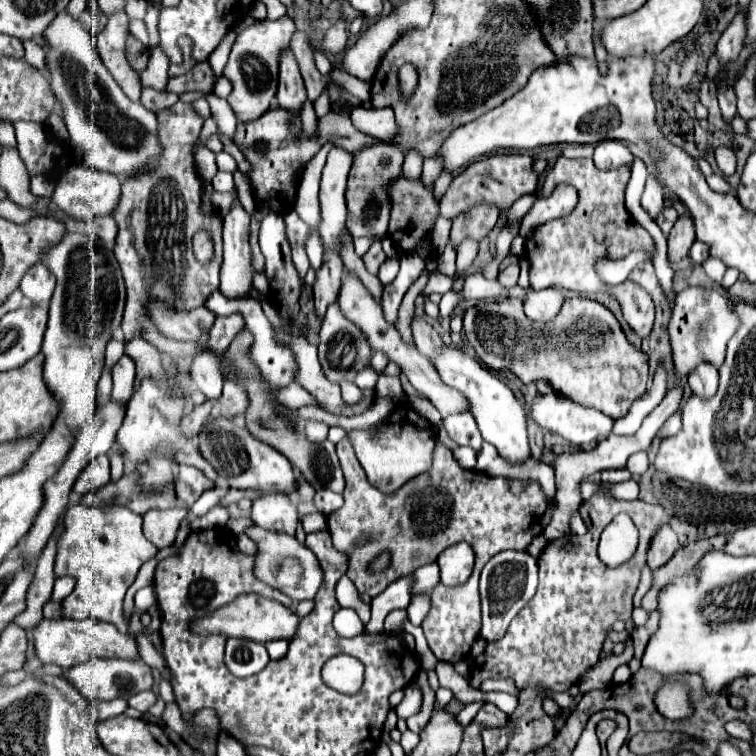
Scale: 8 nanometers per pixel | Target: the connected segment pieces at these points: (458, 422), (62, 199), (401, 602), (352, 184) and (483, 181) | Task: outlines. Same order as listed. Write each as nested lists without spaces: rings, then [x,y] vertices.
[[[469,412],[461,414],[451,414],[443,420],[443,428],[451,440],[455,440],[459,446],[471,446],[473,450],[479,452],[483,438],[479,434],[479,428]]]
[[[73,164],[59,174],[51,200],[75,220],[87,222],[97,216],[113,212],[113,204],[117,204],[119,194],[121,194],[121,182],[117,180],[117,176],[109,176],[107,172],[97,172],[95,168],[85,168],[85,164]]]
[[[411,574],[403,576],[403,578],[397,578],[379,596],[375,596],[371,600],[373,616],[371,616],[369,624],[365,626],[365,632],[381,632],[383,630],[383,620],[391,610],[409,606],[409,602],[411,602],[411,584],[413,584]]]
[[[371,144],[357,152],[353,160],[353,168],[347,184],[347,212],[349,212],[349,234],[353,238],[367,236],[373,240],[383,240],[387,236],[389,222],[389,198],[385,196],[385,180],[393,180],[393,176],[401,174],[403,152],[397,144]]]
[[[497,154],[469,164],[461,174],[457,174],[441,198],[441,216],[453,218],[459,212],[473,208],[479,202],[491,202],[499,208],[509,208],[515,200],[525,194],[533,194],[537,188],[537,174],[531,170],[533,158],[523,158],[519,154]]]

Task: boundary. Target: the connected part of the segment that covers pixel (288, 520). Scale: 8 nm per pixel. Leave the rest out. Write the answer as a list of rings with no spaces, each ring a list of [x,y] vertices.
[[[263,496],[253,500],[251,520],[265,530],[295,536],[299,514],[289,496]]]

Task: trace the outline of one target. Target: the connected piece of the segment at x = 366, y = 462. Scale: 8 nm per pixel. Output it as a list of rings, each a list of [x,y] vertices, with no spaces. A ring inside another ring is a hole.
[[[409,404],[405,408],[393,408],[389,420],[383,422],[381,432],[375,438],[371,438],[365,430],[351,430],[349,440],[369,482],[381,492],[395,492],[401,488],[401,484],[405,484],[405,480],[427,472],[433,448],[437,444],[431,424],[421,418]]]

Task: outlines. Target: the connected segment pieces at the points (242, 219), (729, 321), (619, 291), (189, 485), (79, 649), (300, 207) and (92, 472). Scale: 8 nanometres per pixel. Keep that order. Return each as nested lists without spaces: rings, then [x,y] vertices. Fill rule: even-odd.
[[[235,204],[225,216],[223,224],[223,266],[221,266],[221,292],[229,298],[249,294],[255,269],[251,264],[249,246],[249,214],[241,204]]]
[[[687,288],[677,294],[675,310],[669,322],[669,336],[673,346],[673,362],[681,376],[687,376],[703,360],[715,364],[717,368],[723,364],[725,344],[737,330],[737,316],[729,312],[729,304],[731,300],[725,294],[707,288]]]
[[[559,156],[545,172],[541,194],[549,194],[557,184],[571,184],[579,192],[579,202],[571,214],[555,218],[543,224],[529,240],[527,240],[527,258],[531,262],[531,286],[535,290],[543,288],[563,288],[581,294],[593,294],[593,290],[605,290],[613,294],[623,310],[623,318],[631,326],[631,330],[647,338],[653,328],[655,308],[651,302],[643,302],[643,294],[627,294],[627,282],[619,286],[607,286],[599,280],[593,270],[593,264],[603,258],[623,258],[631,250],[645,248],[643,242],[653,242],[653,238],[631,218],[625,210],[625,186],[629,182],[631,168],[619,170],[599,170],[595,168],[591,158],[571,160]]]
[[[179,466],[179,474],[175,478],[175,492],[177,498],[189,508],[189,504],[193,504],[193,500],[197,500],[197,496],[205,490],[213,488],[213,484],[209,484],[209,480],[205,480],[203,472],[193,468],[193,466]]]
[[[43,618],[35,628],[31,628],[29,634],[37,658],[43,664],[55,664],[61,666],[63,670],[69,670],[71,666],[81,664],[89,658],[139,658],[135,638],[121,634],[113,624],[97,618],[87,618],[81,622],[67,618],[57,620]]]
[[[327,142],[313,160],[309,160],[307,168],[305,168],[305,176],[299,184],[297,196],[295,196],[295,210],[299,212],[299,216],[309,222],[309,224],[317,224],[317,192],[319,192],[319,178],[321,178],[321,170],[325,166],[327,154],[331,150],[331,142]]]
[[[99,456],[97,460],[91,460],[89,466],[81,472],[81,476],[77,478],[73,492],[77,492],[79,496],[85,496],[87,492],[95,492],[97,488],[103,488],[109,482],[109,458],[107,456]]]

